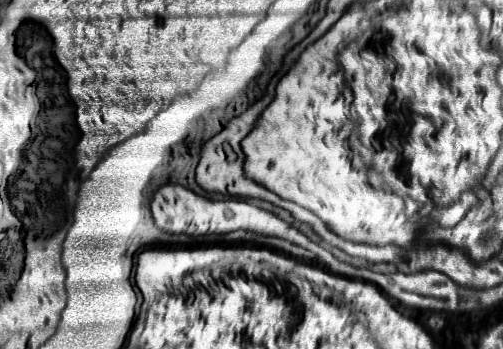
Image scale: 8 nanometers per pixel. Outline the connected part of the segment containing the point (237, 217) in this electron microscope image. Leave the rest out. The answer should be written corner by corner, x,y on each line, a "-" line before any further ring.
167,183
163,187
159,187
155,193
153,193
153,199
151,199
151,213
153,213
153,219
155,219
155,225
167,233
183,233
183,235
207,235
207,233
229,233
229,231
237,231
237,229
249,229
249,231
255,231
259,235
273,235
273,237
279,237
279,239
285,239
285,241
291,241
295,245
301,245
303,249
309,249
311,253
315,253
319,259
323,259
333,271
341,273
341,275
351,275
351,277
367,277
365,281
371,281
371,283
377,283
381,289
389,289
389,283
385,277
381,275
375,275
373,271
369,269
353,269
351,265
345,265
341,261
337,261
329,251
325,251
323,247
315,245
313,241
309,241
301,231
297,231
295,227
287,225
285,221
281,221
279,217
275,217
273,213
265,211
265,209
259,209
259,207
253,207
245,201
239,201
239,199
227,199
227,201
209,201
201,195
195,195
191,189
183,187
183,185
177,185
177,183

